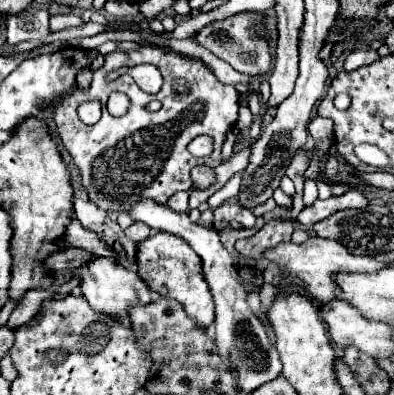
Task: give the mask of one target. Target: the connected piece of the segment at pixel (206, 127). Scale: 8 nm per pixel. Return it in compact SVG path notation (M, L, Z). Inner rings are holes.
M140 47L138 51L116 49L114 53L108 53L104 57L104 65L94 71L90 89L76 89L72 95L64 95L64 99L54 105L52 115L64 147L80 169L82 185L92 203L106 213L122 213L140 199L166 203L176 191L190 191L190 171L196 165L216 167L222 163L220 149L224 133L234 127L238 119L238 91L230 85L220 83L216 75L204 65L186 61L174 51L166 53L156 47ZM142 63L156 65L164 77L164 85L156 95L146 95L130 75L122 75L114 83L108 83L104 79L108 71ZM114 91L124 93L132 101L130 109L122 117L112 117L106 109L106 101ZM92 99L102 101L102 119L96 125L84 125L78 119L76 109L80 103ZM152 99L158 99L162 103L162 109L158 113L144 111ZM198 135L208 135L214 141L214 151L208 157L198 159L188 151L188 143Z

